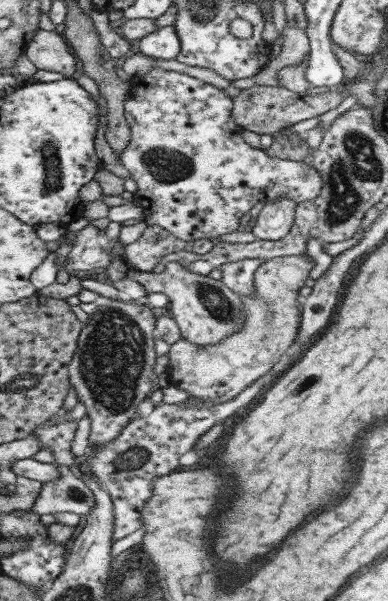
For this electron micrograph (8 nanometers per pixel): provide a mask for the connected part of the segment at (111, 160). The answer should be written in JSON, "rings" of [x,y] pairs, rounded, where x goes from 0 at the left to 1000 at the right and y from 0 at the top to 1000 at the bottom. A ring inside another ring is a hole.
{"rings":[[[250,140],[250,166],[253,181],[258,183],[258,200],[253,200],[253,213],[247,218],[247,236],[242,236],[242,246],[247,246],[247,256],[258,263],[260,280],[289,286],[296,293],[314,293],[314,296],[335,295],[332,285],[317,276],[317,273],[302,265],[291,255],[291,248],[281,243],[271,230],[271,220],[276,213],[276,175],[273,163],[258,153],[258,143]]]}

